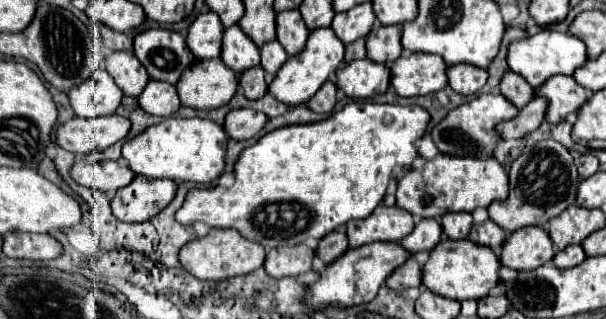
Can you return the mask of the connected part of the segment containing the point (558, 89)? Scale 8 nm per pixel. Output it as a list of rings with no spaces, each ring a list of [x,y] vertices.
[[[550,77],[542,89],[536,89],[536,95],[542,95],[550,101],[546,111],[546,121],[550,123],[562,123],[568,113],[578,111],[590,97],[574,77]]]

